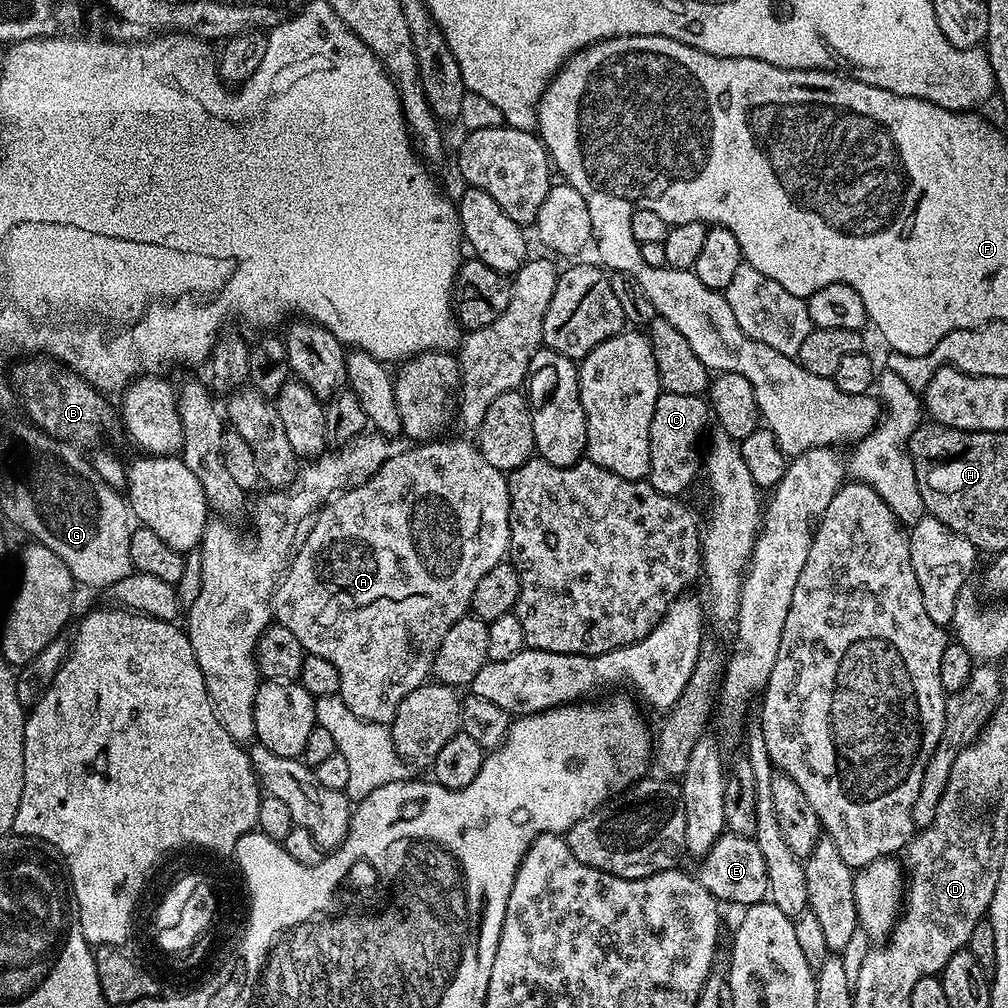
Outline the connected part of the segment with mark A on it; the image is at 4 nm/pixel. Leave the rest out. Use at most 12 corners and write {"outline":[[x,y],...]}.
{"outline":[[405,447],[311,521],[275,623],[391,725],[508,556],[507,475]]}

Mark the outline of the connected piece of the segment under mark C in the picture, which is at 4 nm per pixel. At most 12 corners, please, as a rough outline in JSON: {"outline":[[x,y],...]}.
{"outline":[[661,391],[650,418],[658,494],[683,497],[701,475],[710,404]]}

